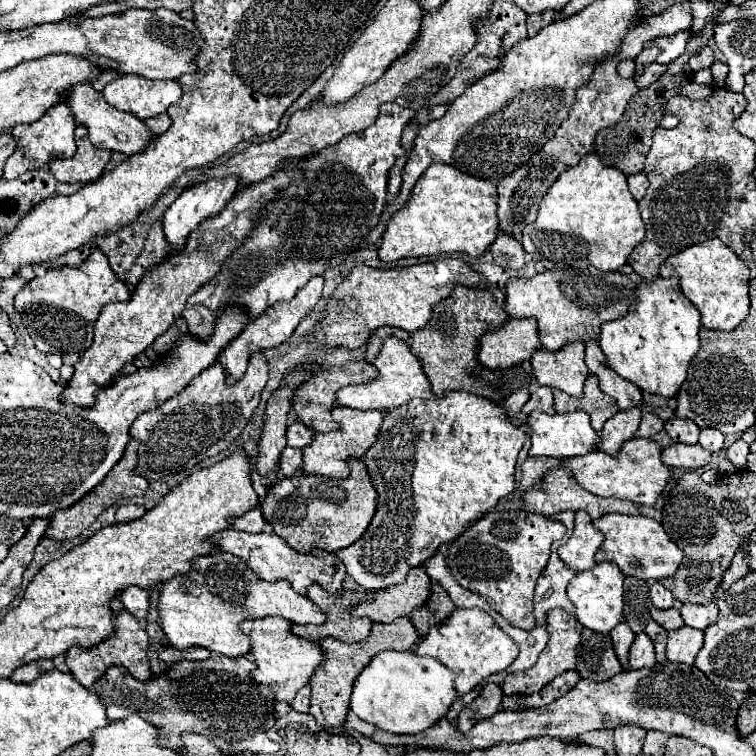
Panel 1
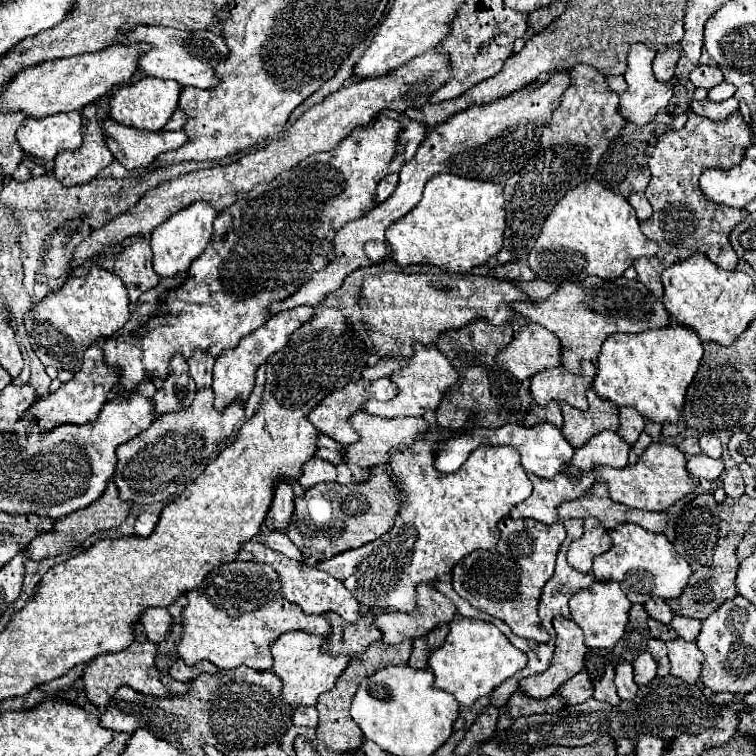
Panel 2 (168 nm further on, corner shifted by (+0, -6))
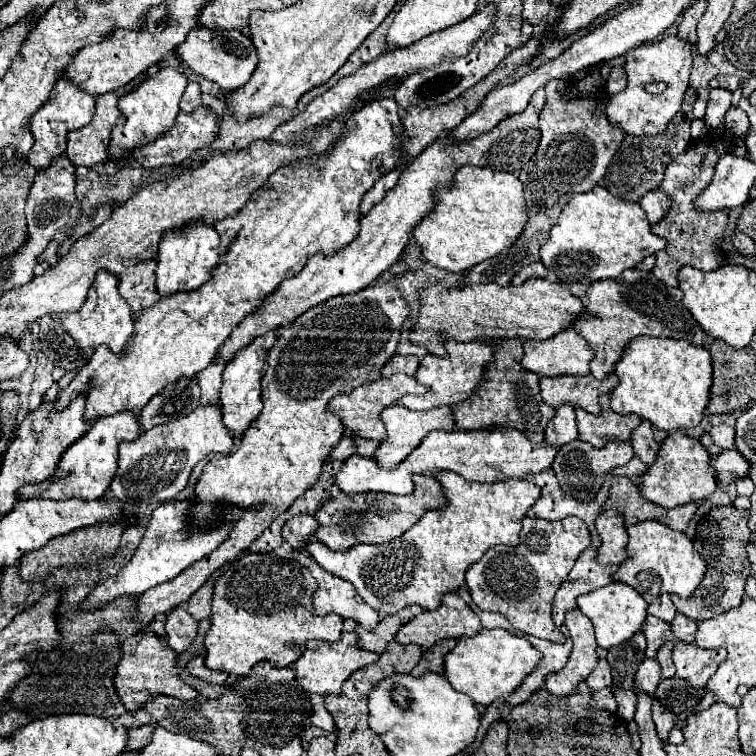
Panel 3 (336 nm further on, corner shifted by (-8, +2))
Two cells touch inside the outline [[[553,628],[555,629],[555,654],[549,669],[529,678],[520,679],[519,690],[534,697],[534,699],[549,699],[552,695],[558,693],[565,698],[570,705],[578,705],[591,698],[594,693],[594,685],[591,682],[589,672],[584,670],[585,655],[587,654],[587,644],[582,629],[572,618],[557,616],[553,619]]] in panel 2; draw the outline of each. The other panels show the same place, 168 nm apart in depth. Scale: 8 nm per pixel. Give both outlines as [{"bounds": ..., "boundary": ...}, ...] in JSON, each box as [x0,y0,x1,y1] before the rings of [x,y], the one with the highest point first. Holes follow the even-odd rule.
[{"bounds":[519,616,587,699],"boundary":[[[557,616],[553,619],[553,628],[555,629],[556,641],[555,641],[555,654],[549,669],[545,672],[541,672],[537,675],[532,675],[529,678],[520,679],[519,690],[534,697],[534,699],[549,699],[552,695],[556,694],[564,683],[569,681],[571,677],[577,675],[584,670],[585,655],[587,654],[587,644],[585,644],[585,637],[582,629],[575,623],[572,618],[566,618]]]},{"bounds":[557,670,594,705],"boundary":[[[582,670],[577,673],[577,675],[574,675],[574,677],[564,683],[557,693],[562,698],[565,698],[570,705],[578,705],[578,703],[587,701],[594,693],[594,685],[591,682],[589,672]]]}]

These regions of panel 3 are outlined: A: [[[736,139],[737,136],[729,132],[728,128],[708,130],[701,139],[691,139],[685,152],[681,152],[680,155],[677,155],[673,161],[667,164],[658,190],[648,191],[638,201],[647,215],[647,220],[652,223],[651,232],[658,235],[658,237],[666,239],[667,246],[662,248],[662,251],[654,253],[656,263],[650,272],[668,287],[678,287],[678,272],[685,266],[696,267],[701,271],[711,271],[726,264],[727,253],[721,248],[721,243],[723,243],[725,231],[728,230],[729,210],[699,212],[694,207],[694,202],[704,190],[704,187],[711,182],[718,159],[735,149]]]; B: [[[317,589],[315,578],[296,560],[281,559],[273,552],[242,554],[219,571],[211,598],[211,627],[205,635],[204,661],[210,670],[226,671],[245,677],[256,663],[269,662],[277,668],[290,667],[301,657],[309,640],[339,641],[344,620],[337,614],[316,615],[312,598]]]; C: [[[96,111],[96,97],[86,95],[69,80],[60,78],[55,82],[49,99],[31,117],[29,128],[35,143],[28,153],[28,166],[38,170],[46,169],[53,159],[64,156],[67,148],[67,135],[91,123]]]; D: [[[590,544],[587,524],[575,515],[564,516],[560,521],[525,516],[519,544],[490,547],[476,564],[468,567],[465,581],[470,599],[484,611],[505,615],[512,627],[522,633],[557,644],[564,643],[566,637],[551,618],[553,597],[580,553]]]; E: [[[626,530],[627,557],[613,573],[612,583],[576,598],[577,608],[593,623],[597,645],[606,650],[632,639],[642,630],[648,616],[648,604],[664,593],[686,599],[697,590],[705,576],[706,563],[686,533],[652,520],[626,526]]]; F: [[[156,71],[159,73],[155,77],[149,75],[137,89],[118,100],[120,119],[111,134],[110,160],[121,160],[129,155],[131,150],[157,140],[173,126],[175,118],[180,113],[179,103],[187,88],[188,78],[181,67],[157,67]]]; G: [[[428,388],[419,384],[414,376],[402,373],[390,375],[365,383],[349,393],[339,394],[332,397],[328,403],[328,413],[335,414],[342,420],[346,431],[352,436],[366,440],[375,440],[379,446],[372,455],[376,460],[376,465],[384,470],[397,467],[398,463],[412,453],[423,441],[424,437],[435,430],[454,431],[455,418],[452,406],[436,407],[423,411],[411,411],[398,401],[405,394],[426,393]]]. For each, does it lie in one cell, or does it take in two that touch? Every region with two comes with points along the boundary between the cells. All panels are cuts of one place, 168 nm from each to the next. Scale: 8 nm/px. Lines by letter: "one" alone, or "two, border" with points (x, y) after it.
A: two, border (658, 190), (661, 190), (668, 197), (670, 206), (666, 213), (652, 224)
B: one
C: one
D: one
E: two, border (612, 582), (615, 580), (626, 582), (647, 604)
F: one
G: two, border (397, 404), (387, 406), (379, 414), (386, 430), (386, 436), (379, 442)

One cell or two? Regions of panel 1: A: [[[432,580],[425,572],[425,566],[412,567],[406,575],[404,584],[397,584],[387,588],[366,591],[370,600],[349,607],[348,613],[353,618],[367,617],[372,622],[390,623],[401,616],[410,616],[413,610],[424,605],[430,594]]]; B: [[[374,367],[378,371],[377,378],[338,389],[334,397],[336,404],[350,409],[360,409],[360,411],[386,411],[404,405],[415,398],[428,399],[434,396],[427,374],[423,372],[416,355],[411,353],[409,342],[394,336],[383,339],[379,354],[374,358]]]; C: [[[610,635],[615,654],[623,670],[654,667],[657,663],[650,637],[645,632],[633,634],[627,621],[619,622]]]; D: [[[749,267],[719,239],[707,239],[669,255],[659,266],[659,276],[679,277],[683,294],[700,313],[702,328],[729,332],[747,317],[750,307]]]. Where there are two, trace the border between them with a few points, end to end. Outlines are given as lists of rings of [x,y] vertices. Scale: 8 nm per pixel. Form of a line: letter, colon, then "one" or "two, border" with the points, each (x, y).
A: one
B: one
C: two, border (636, 634), (628, 648), (627, 666), (629, 669)
D: one

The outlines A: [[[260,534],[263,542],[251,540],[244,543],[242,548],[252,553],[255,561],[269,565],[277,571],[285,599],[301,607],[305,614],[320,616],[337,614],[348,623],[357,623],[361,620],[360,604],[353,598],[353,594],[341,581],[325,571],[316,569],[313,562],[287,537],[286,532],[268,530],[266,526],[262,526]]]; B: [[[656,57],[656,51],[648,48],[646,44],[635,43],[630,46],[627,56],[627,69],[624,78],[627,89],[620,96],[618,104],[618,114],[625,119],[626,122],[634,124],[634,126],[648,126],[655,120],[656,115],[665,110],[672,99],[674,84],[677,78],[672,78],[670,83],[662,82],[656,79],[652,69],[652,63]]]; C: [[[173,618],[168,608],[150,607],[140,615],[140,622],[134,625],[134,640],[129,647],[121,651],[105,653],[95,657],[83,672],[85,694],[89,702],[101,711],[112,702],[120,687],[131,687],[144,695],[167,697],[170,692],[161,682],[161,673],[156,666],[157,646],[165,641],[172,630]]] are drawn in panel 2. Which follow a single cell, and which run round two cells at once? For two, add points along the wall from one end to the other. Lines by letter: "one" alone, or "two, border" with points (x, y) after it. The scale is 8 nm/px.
A: two, border (261, 542), (271, 549), (281, 552), (288, 558), (300, 562), (309, 561)
B: one
C: two, border (140, 621), (146, 636), (156, 646)

